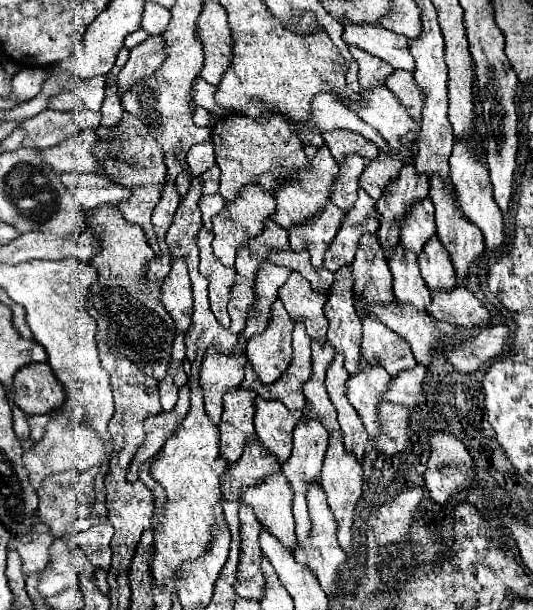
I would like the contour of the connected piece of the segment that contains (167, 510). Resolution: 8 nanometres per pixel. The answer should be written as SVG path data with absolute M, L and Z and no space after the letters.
M203 353L191 363L191 409L181 421L171 439L163 445L159 459L151 463L153 479L165 489L167 499L161 509L161 525L153 531L155 535L155 557L153 557L153 577L157 587L167 587L175 593L175 583L169 579L165 567L181 567L185 561L193 561L207 551L213 543L217 517L223 517L221 507L221 475L229 463L219 453L219 429L207 419L203 409L203 391L199 387L199 367Z

